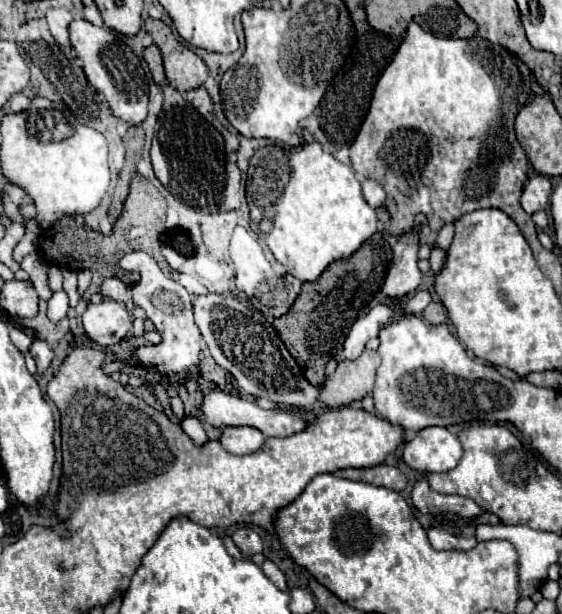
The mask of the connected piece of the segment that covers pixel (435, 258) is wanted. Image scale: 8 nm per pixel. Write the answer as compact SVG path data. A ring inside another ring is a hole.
M434 248L432 254L430 254L430 266L432 266L432 272L440 274L440 270L444 268L444 258L446 258L446 252L440 250L440 248Z

